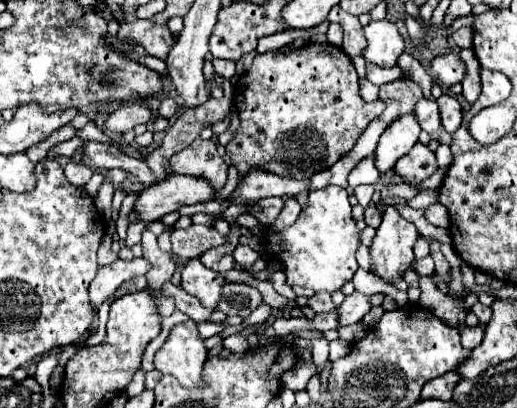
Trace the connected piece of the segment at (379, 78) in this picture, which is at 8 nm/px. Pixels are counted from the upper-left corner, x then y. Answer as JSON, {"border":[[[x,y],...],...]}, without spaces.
{"border":[[[367,64],[367,80],[373,82],[375,86],[383,86],[387,82],[395,82],[395,78],[401,78],[403,72],[399,66],[391,66],[391,68],[381,68],[375,64]]]}

